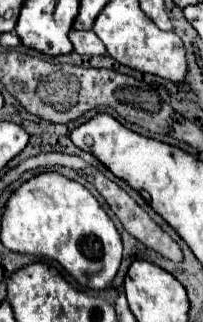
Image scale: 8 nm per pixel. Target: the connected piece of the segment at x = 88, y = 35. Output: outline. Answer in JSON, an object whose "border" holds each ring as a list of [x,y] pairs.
{"border":[[[72,30],[70,32],[70,42],[74,44],[74,50],[78,54],[86,54],[86,56],[100,56],[106,54],[106,46],[102,44],[102,40],[90,30],[90,32],[78,32]]]}

